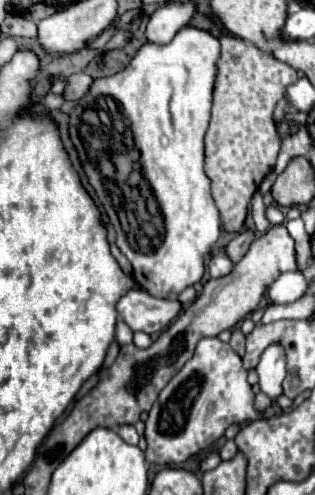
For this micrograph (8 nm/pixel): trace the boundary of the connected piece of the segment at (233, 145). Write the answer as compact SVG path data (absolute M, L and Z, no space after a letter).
M221 36L221 60L213 90L213 110L209 130L205 134L205 174L211 180L211 194L221 214L221 222L227 232L241 232L247 216L247 206L251 196L259 188L261 180L275 168L281 138L273 120L273 110L277 102L285 96L287 86L297 82L297 70L289 64L277 60L273 54L259 50L255 44L241 40L237 36Z

